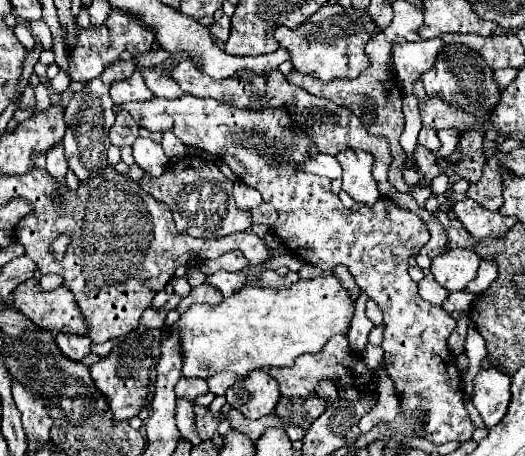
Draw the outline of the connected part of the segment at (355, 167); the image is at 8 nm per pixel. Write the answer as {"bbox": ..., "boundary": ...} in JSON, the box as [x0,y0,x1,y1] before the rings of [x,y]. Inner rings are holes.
{"bbox":[336,150,380,206],"boundary":[[[344,150],[344,152],[338,152],[336,158],[344,170],[342,188],[356,202],[372,206],[380,198],[376,180],[372,178],[374,156],[370,156],[370,152],[362,152],[362,150]]]}

